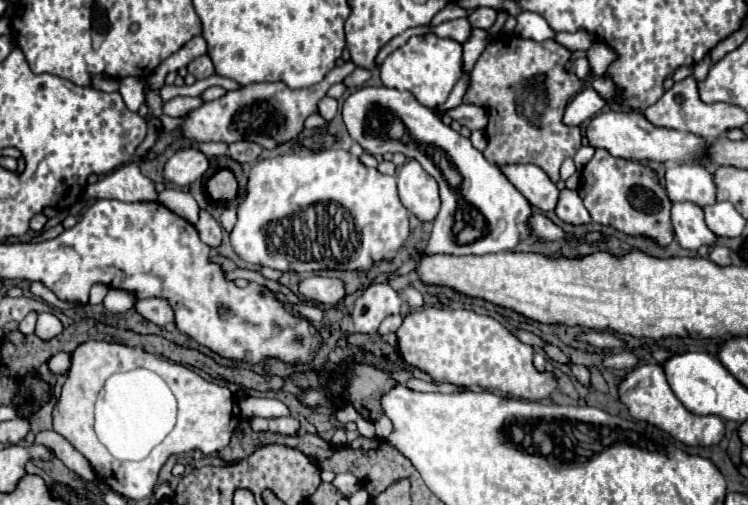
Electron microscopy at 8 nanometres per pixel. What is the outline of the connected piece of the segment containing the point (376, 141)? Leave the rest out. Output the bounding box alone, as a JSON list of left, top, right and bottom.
[343,87,531,255]

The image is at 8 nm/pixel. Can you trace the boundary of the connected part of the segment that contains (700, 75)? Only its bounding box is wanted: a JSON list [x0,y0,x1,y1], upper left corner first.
[693,54,712,82]

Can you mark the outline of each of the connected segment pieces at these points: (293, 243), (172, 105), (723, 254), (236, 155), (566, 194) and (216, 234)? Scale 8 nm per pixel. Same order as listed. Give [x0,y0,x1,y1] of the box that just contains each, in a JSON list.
[[231,149,409,273],[163,97,203,117],[709,245,731,267],[229,141,261,163],[555,189,591,225],[195,211,221,247]]

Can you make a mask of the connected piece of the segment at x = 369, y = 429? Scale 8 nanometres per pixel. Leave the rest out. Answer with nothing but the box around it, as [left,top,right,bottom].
[357,419,377,439]

